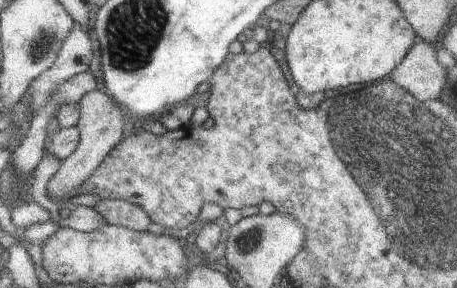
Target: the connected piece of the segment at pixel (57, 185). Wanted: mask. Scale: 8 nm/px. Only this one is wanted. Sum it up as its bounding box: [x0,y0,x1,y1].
[47,89,129,206]

